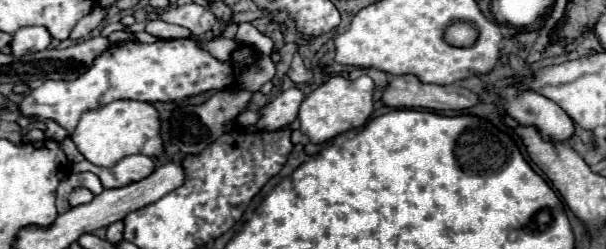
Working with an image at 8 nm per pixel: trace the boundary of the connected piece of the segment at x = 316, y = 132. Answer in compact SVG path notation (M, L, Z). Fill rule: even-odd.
M361 75L359 79L353 79L353 81L345 77L331 77L319 89L311 91L301 103L301 109L299 109L301 133L305 131L311 143L325 143L341 133L363 127L373 113L373 89L375 89L375 83L369 75Z

